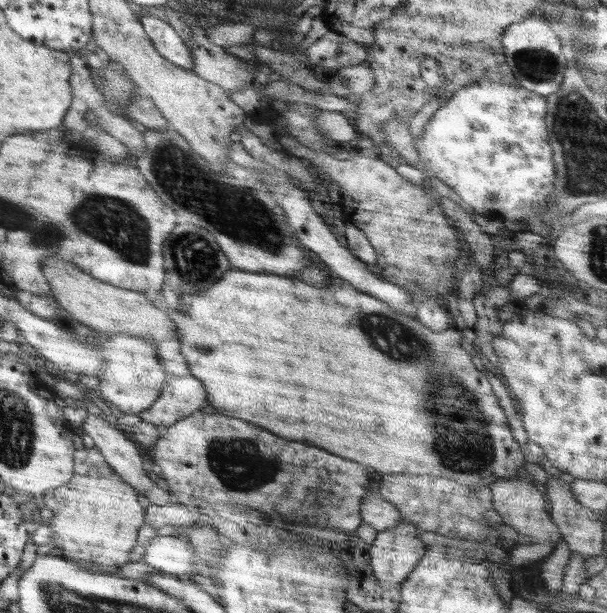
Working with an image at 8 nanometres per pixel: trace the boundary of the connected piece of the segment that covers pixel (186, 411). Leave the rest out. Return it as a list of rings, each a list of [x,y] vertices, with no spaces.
[[[194,376],[170,378],[158,400],[138,415],[143,422],[168,428],[172,424],[194,415],[208,404],[206,390]]]

